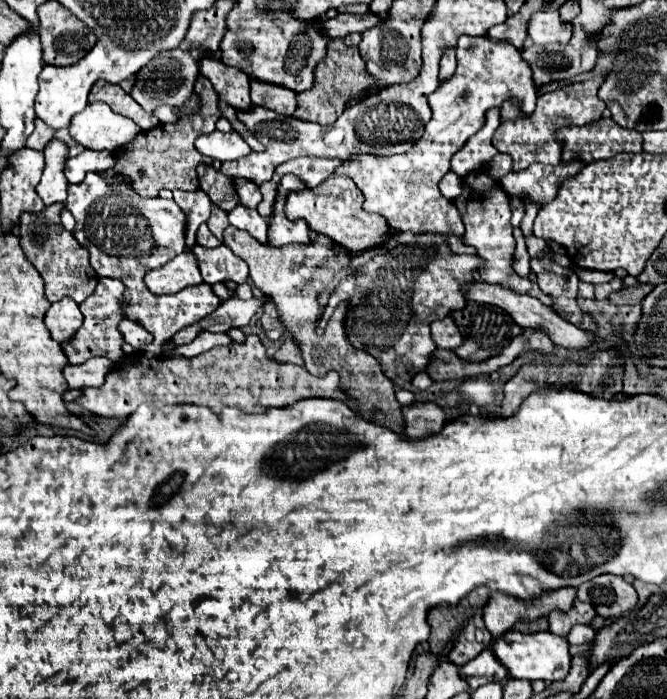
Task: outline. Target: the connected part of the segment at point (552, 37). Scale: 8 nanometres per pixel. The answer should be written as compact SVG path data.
M537 11L533 13L529 27L529 39L533 43L569 43L571 39L571 23L561 21L559 11Z

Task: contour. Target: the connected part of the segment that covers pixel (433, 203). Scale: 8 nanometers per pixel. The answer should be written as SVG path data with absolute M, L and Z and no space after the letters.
M461 37L457 43L457 71L449 81L441 83L433 95L429 95L433 117L413 147L407 153L393 157L373 157L367 153L349 157L333 175L347 175L353 179L365 197L363 209L383 215L391 229L415 235L427 231L453 233L449 235L449 247L453 253L475 253L473 247L461 241L465 233L461 215L453 209L453 201L441 195L439 181L451 169L449 161L453 153L457 153L465 141L483 127L485 113L491 107L499 109L503 101L517 101L517 105L521 105L521 117L529 117L535 111L537 91L531 79L531 69L521 59L521 51L509 43L493 43L487 37Z

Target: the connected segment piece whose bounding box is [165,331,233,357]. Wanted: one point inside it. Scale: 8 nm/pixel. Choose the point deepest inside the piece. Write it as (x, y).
(205, 341)

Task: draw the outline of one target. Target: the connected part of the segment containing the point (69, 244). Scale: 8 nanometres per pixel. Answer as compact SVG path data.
M61 203L51 205L39 213L25 213L19 225L19 239L21 249L29 263L39 271L45 281L45 297L55 303L65 295L71 297L75 303L83 303L93 291L99 281L93 267L89 265L89 251L85 251L77 239L61 225Z

